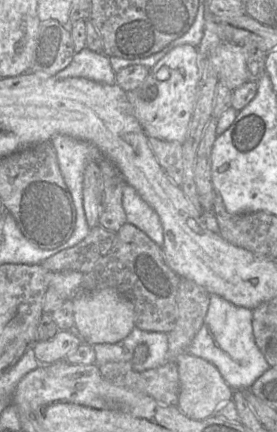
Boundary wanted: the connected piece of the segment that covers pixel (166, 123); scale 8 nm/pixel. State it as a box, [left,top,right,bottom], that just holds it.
[127,44,200,143]

